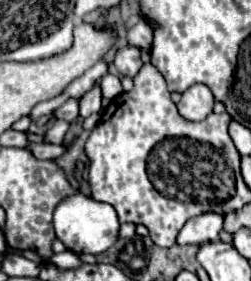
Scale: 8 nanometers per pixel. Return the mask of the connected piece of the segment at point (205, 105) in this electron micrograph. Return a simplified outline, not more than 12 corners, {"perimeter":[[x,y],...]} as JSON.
{"perimeter":[[206,85],[182,93],[176,107],[184,119],[202,121],[214,97]]}

